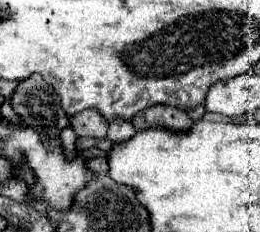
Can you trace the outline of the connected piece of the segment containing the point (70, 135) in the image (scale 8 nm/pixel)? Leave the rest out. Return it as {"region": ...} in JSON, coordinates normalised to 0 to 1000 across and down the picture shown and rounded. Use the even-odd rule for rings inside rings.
{"region":[[[258,539],[235,565],[235,608],[242,608],[242,642],[250,642],[250,668],[258,677],[281,677],[281,659],[288,659],[288,599],[296,599],[288,565],[273,556],[273,539]]]}

